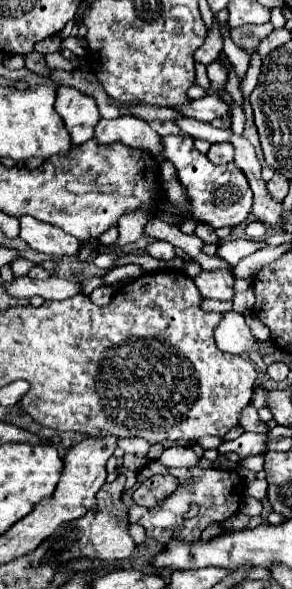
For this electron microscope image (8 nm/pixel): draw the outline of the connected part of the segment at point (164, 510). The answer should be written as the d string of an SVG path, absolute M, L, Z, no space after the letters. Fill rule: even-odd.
M150 461L136 475L138 475L136 484L131 489L122 493L124 503L130 509L128 517L130 517L132 523L142 525L146 529L146 535L150 539L154 539L154 541L158 541L162 545L168 543L168 541L172 541L172 539L192 541L192 539L184 539L184 537L190 537L188 533L194 533L192 537L198 539L200 533L208 525L212 525L212 523L224 523L228 517L232 517L232 515L238 513L240 503L244 499L244 491L246 491L244 479L236 471L230 471L230 469L214 469L214 467L182 467L182 469L172 469L172 467L164 467L158 461ZM166 471L180 481L178 489L168 499L164 499L162 503L158 503L156 507L138 507L138 505L134 505L132 503L132 494L141 485L140 481L150 479L152 475L166 475ZM190 503L196 503L200 511L198 511L198 515L194 519L182 519L182 515L188 511ZM160 531L172 531L170 533L172 539L160 539Z

